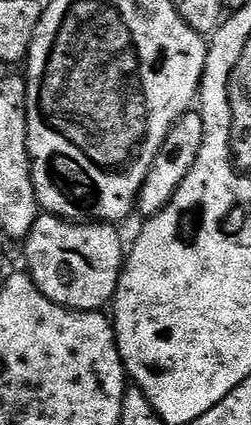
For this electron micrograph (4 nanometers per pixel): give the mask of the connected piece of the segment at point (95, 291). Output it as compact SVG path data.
M41 214L34 222L28 239L23 241L22 248L24 248L25 258L28 259L28 265L26 265L28 275L32 277L32 281L38 286L41 294L53 300L55 304L60 304L64 308L71 308L73 312L98 312L107 309L111 305L116 294L116 287L120 281L120 270L124 267L124 256L126 254L122 248L122 244L119 242L117 229L113 225L99 222L95 224L74 224L67 220L62 220L58 216Z

